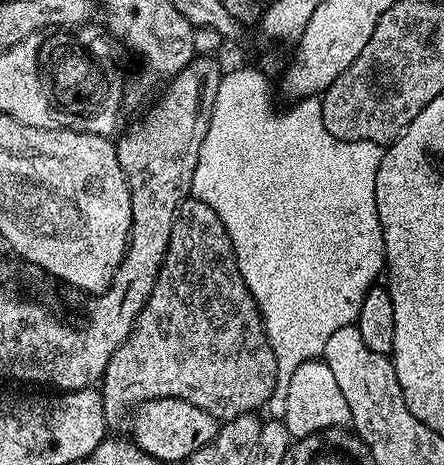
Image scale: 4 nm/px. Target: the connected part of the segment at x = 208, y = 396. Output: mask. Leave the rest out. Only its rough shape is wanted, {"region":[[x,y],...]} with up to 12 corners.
{"region":[[183,202],[112,352],[107,423],[148,398],[261,411],[276,356],[224,224]]}

